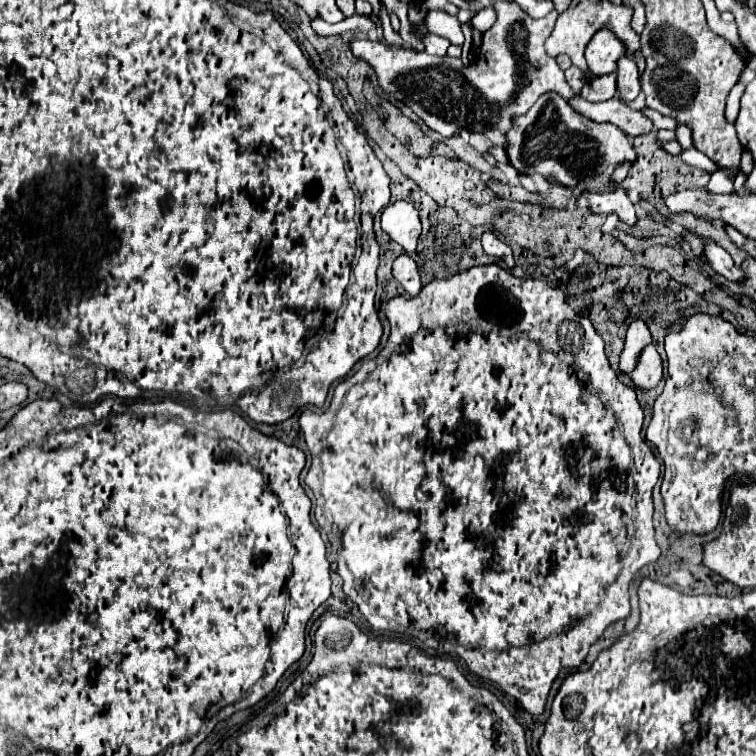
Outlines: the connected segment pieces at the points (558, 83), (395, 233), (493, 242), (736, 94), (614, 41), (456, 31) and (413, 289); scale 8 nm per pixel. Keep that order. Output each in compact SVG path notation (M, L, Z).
M494 2L492 8L496 10L496 22L490 28L492 34L484 34L482 54L468 66L464 66L462 58L438 58L408 46L396 48L386 42L352 40L350 48L354 56L364 58L376 70L380 86L390 98L402 100L438 134L456 136L462 130L500 130L504 134L512 128L514 118L526 114L542 92L554 90L562 96L576 94L564 80L564 72L556 60L544 52L544 40L552 32L556 10L534 20L514 2Z
M406 200L388 204L382 210L382 230L406 252L414 252L420 236L420 218L414 204Z
M488 230L482 234L482 246L484 246L484 252L490 254L490 256L496 256L496 258L502 258L504 264L508 268L514 268L514 258L512 258L512 248L498 238L496 232Z
M736 84L732 90L730 90L730 96L728 96L728 104L726 104L726 120L728 122L734 122L736 116L738 116L738 110L740 110L740 96L744 92L744 84Z
M608 30L596 32L586 46L586 62L594 76L614 72L618 58L624 54L626 54L624 44L620 44L620 40Z
M430 10L426 14L426 26L430 28L430 34L448 38L452 44L458 44L458 46L464 44L464 34L460 30L460 22L452 14L446 14L442 10Z
M402 254L394 260L394 266L392 266L392 274L394 278L402 284L402 288L410 294L410 296L416 296L422 288L420 284L420 274L418 274L418 268L416 268L416 262L408 256L408 254Z

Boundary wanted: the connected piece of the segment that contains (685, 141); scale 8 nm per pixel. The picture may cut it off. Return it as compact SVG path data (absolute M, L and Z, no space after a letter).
M680 124L678 128L676 128L676 140L680 142L680 146L686 150L686 148L694 148L694 140L692 140L692 132L684 126L684 124Z

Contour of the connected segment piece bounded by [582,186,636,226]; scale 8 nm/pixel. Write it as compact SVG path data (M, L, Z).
M614 186L604 192L582 192L582 196L590 202L590 212L594 212L594 214L614 212L620 216L622 222L626 222L630 226L636 222L634 204L628 200L626 192L620 186Z

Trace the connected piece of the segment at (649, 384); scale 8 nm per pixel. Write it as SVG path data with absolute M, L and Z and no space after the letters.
M648 344L636 360L632 380L640 388L654 388L660 382L660 378L662 378L662 358L656 352L654 344Z

